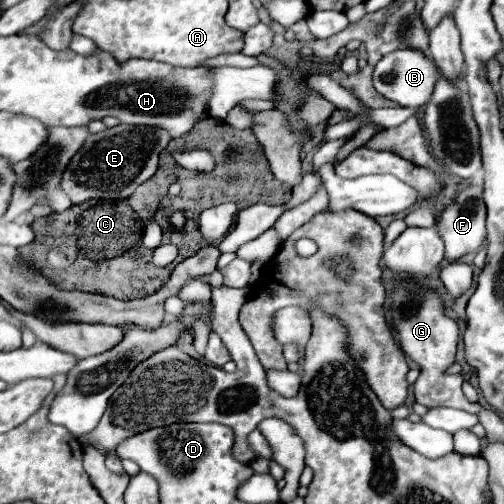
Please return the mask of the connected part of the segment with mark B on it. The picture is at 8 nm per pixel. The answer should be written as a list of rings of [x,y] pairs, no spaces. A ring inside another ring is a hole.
[[[395,50],[395,52],[383,56],[375,64],[373,86],[379,94],[383,94],[385,98],[397,102],[399,106],[421,108],[429,102],[439,78],[441,78],[441,72],[439,72],[437,64],[425,52],[421,52],[421,50]]]

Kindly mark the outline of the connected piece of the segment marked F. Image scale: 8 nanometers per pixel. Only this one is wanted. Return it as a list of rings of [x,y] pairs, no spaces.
[[[469,186],[467,190],[461,190],[455,198],[453,204],[449,204],[437,224],[435,224],[441,240],[445,242],[445,260],[447,262],[455,262],[459,258],[463,258],[465,254],[475,252],[483,242],[485,242],[485,202],[483,202],[483,188],[479,186]]]

